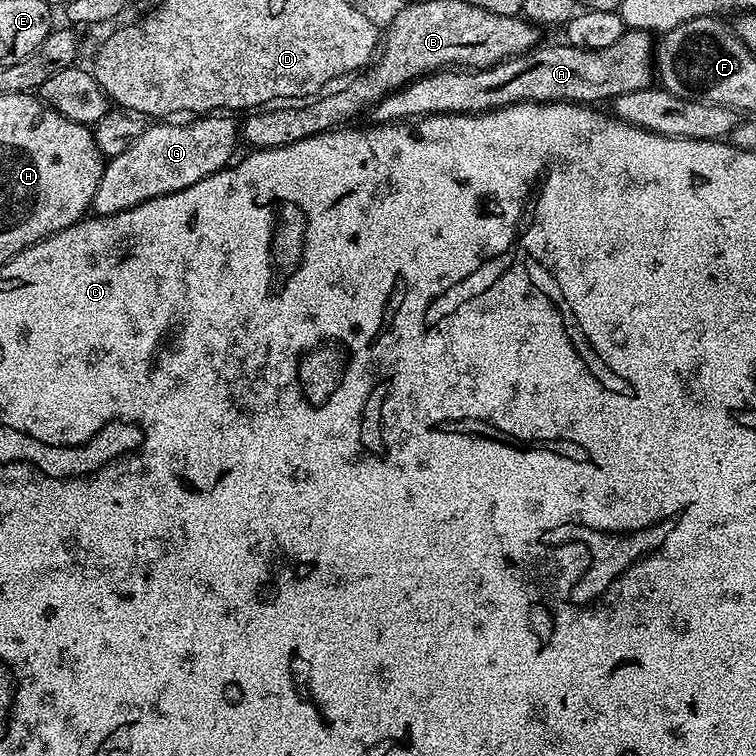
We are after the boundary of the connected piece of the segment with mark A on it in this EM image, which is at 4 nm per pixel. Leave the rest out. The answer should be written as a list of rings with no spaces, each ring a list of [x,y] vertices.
[[[626,30],[618,42],[605,46],[603,50],[586,50],[567,42],[548,44],[531,48],[521,56],[511,56],[501,64],[479,70],[441,70],[430,72],[426,76],[419,76],[411,80],[404,87],[381,100],[371,109],[372,120],[377,124],[395,124],[408,122],[413,118],[437,116],[447,112],[494,112],[498,108],[505,108],[511,104],[550,104],[563,102],[565,104],[595,105],[595,100],[611,102],[616,97],[626,94],[630,90],[642,90],[649,87],[654,80],[654,40],[647,32]]]

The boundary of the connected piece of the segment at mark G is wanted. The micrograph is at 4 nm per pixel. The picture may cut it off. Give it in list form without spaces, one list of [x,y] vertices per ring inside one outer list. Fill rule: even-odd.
[[[204,114],[199,118],[189,119],[192,120],[189,124],[156,122],[145,128],[137,140],[133,140],[126,150],[122,150],[122,154],[111,157],[105,163],[100,185],[92,199],[91,211],[98,216],[118,214],[122,210],[130,210],[150,198],[186,190],[186,186],[194,186],[194,182],[202,182],[202,178],[229,167],[233,163],[232,155],[236,152],[236,140],[238,144],[238,124],[237,121],[235,124],[228,116],[231,115]]]

